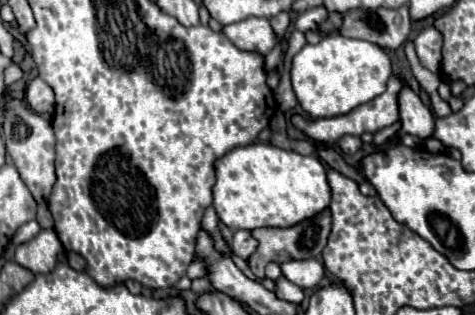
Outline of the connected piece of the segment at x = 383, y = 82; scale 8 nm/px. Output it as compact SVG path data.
M339 33L323 37L317 45L305 45L291 63L291 83L299 105L313 119L335 117L375 99L387 87L391 61L383 49L369 41L355 41Z

